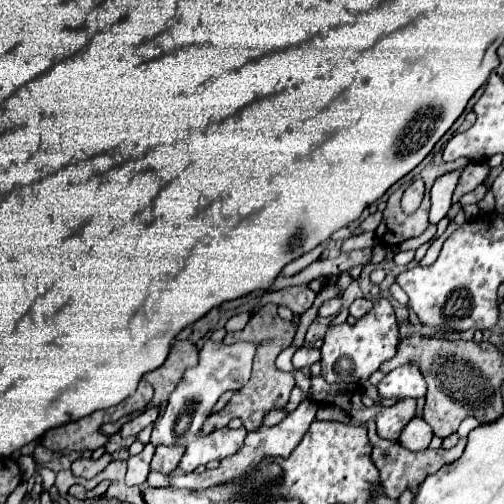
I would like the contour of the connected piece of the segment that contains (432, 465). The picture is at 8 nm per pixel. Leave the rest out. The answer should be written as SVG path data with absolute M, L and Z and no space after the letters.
M372 420L362 422L362 424L368 428L368 438L370 438L370 442L372 442L374 450L376 450L376 456L374 456L374 450L372 450L372 460L376 458L374 464L376 464L376 468L378 468L378 472L380 472L378 484L380 484L380 488L382 488L382 494L388 496L388 498L394 498L394 500L398 500L400 494L402 494L404 490L408 490L408 488L412 490L412 494L416 494L416 492L418 492L418 486L422 484L422 480L424 480L426 476L438 472L440 466L446 466L446 464L452 464L454 460L458 460L458 458L462 456L464 448L466 448L466 440L460 438L458 444L456 444L452 450L446 450L446 448L430 450L430 448L428 448L428 450L422 450L422 452L410 452L410 450L406 450L404 446L400 446L398 442L390 442L390 440L380 438L380 436L376 434L376 424L374 424Z

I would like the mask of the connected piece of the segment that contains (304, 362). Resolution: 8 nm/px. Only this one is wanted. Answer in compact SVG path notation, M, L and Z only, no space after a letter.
M302 346L302 348L296 350L296 354L292 358L292 364L294 364L294 368L304 368L304 366L312 366L318 360L320 360L320 350L318 348Z

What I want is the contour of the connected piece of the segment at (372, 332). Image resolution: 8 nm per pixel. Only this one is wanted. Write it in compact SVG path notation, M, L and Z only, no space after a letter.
M380 298L374 308L362 316L354 326L340 324L330 326L322 346L322 378L328 384L356 384L366 382L372 372L380 368L384 360L390 360L396 354L396 346L400 342L398 322L394 316L394 308L386 298Z

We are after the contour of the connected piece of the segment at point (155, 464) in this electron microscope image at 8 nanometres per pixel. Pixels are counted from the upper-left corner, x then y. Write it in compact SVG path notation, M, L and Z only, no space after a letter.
M158 446L152 458L152 470L170 474L178 466L182 454L184 454L184 446Z

